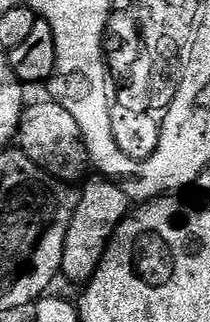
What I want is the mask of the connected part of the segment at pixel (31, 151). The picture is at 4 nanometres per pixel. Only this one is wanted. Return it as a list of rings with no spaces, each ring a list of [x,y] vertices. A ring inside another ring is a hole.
[[[53,99],[34,104],[31,102],[25,108],[20,119],[16,143],[28,159],[62,181],[69,181],[68,179],[78,176],[84,163],[86,165],[88,161],[77,121]]]

